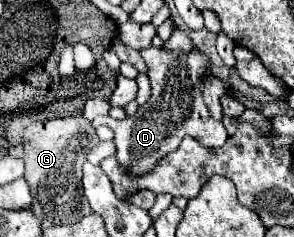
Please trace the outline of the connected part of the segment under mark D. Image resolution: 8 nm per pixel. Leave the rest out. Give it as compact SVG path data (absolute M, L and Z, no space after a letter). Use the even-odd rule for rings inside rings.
M149 46L147 50L141 50L141 56L147 64L147 76L151 82L151 98L147 100L147 104L143 104L135 116L127 116L125 120L113 120L109 115L94 119L91 124L94 128L98 128L102 124L109 126L115 132L115 144L117 144L117 162L119 166L127 172L127 174L149 174L155 170L155 166L159 164L159 160L163 160L167 154L175 152L181 144L181 140L185 136L193 136L199 144L209 146L209 148L219 148L225 144L227 140L227 130L221 124L221 96L225 94L227 82L219 80L217 76L209 76L205 78L205 70L209 70L209 58L199 52L193 50L191 56L173 56L169 52L165 52L163 48L153 48Z

